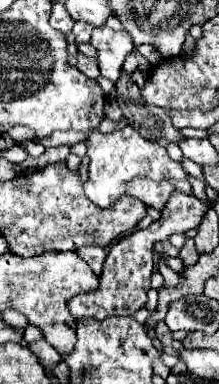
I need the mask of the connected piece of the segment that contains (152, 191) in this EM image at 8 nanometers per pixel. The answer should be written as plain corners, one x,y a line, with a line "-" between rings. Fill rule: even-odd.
137,179
137,181
131,181
127,185
127,195
143,201
145,205
149,207
155,207
159,211
165,209
169,197
173,195
175,187
169,183
169,181
143,181
143,179

